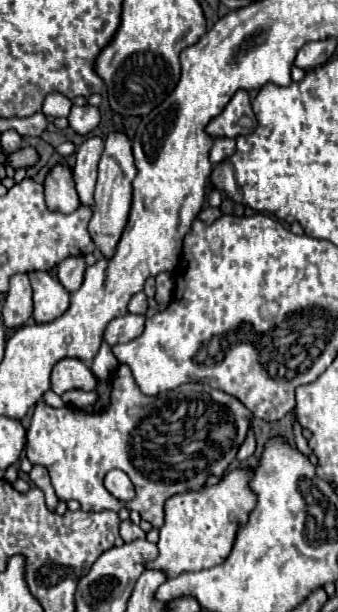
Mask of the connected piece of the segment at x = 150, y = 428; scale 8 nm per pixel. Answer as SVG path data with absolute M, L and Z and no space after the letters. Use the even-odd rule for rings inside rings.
M126 364L118 366L114 378L116 380L112 380L110 408L98 414L88 414L74 406L52 408L44 400L40 400L32 414L32 432L28 428L26 456L34 466L44 466L48 470L52 486L60 500L78 500L84 512L118 512L120 508L136 510L140 512L142 520L148 520L154 528L160 528L164 522L164 502L170 496L200 490L210 474L220 478L226 472L230 462L236 458L240 444L246 438L252 414L238 398L222 390L214 390L202 382L190 382L176 390L150 398L140 392ZM112 468L120 468L130 476L136 486L134 500L118 502L106 492L102 480L104 474Z

